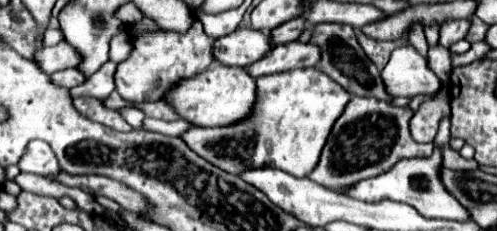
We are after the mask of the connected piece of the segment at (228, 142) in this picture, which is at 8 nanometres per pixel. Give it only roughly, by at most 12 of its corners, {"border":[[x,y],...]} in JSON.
{"border":[[318,68],[260,76],[258,112],[182,140],[240,174],[308,176],[350,94]]}

